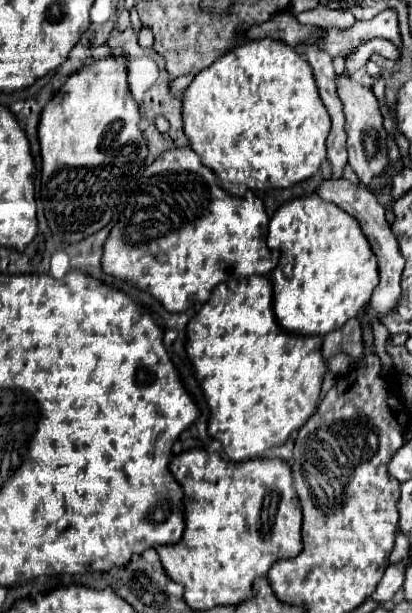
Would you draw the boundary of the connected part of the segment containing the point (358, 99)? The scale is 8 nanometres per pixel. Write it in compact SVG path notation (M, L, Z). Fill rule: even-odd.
M337 75L337 95L345 111L345 131L347 131L347 151L349 165L357 173L363 185L369 185L375 175L387 167L387 131L383 127L383 117L379 113L379 103L373 91L345 75Z

